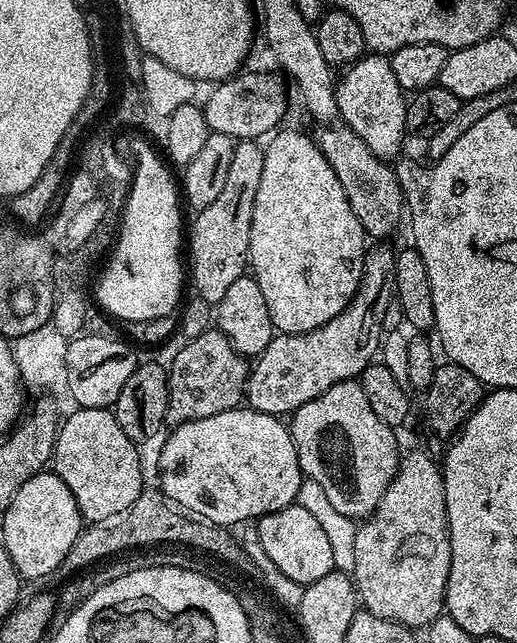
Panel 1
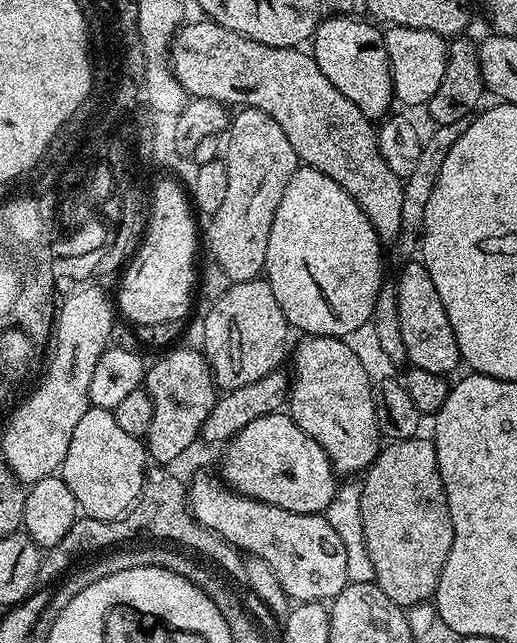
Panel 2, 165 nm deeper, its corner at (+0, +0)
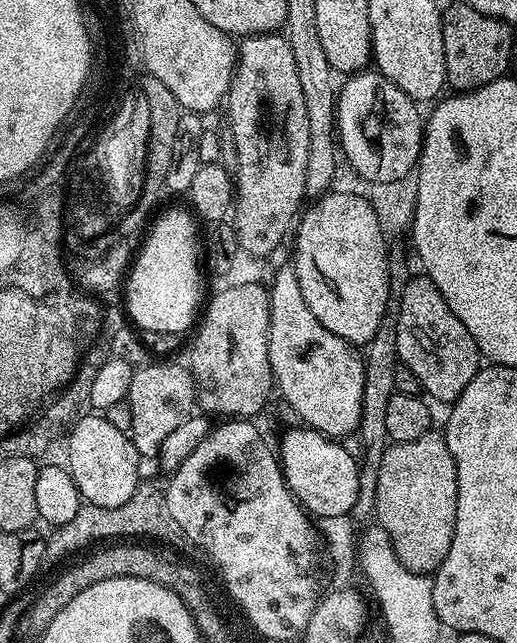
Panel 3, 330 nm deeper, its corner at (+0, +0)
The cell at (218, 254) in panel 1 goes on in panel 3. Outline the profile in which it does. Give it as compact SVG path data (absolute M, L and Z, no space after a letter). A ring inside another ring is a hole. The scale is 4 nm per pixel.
M279 31L259 32L256 36L245 36L239 41L236 53L235 75L232 77L226 97L228 106L228 120L232 123L230 135L234 138L236 147L236 167L234 169L234 211L230 216L230 223L236 229L236 240L240 244L241 253L252 256L268 256L284 240L284 235L293 231L298 217L305 203L304 187L306 186L306 158L310 155L310 117L306 115L306 102L302 98L302 82L298 78L298 66L294 58L292 43L288 41L287 35Z

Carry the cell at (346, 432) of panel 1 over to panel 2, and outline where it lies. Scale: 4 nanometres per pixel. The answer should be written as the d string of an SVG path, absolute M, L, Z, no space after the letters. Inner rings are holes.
M305 335L301 340L304 341L290 352L290 395L286 404L289 409L292 407L291 418L301 430L310 434L310 438L314 438L314 442L318 442L318 446L322 446L337 473L363 473L374 463L382 447L380 427L376 421L374 380L372 384L367 366L360 361L359 354L348 345L347 339Z

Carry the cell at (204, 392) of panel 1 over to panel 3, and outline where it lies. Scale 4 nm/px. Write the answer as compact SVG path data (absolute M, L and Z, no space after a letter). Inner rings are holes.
M151 362L144 367L137 367L132 373L130 390L128 391L128 405L130 406L130 422L132 431L130 433L134 446L141 458L159 457L162 442L170 435L177 426L182 426L186 418L190 418L197 411L196 402L196 379L192 377L191 371L180 364L160 364L164 362Z

